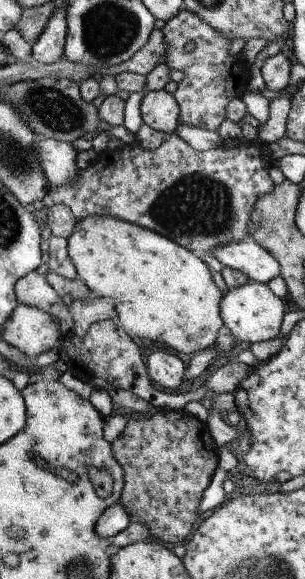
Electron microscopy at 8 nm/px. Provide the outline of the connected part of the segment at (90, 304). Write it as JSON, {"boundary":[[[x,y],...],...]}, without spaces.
{"boundary":[[[91,292],[86,300],[71,300],[68,311],[74,320],[73,335],[82,339],[95,321],[107,321],[116,317],[114,300],[99,297]]]}

